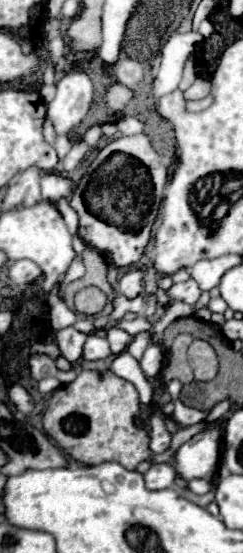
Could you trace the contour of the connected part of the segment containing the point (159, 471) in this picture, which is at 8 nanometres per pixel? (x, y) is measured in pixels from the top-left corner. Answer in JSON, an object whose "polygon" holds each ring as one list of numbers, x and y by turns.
{"polygon":[[153,464,147,472,145,472,145,486,149,490,163,490,173,486,173,478,175,478,175,470,171,464]]}

